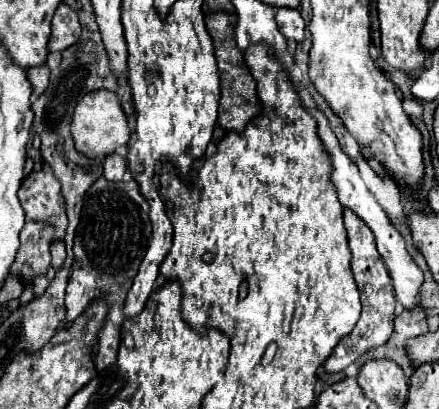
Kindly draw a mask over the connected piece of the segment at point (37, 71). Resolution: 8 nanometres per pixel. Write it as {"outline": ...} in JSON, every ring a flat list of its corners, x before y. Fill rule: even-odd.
{"outline":[[41,64,41,68,29,68,27,76,29,76,29,82,33,84,33,98,37,98,39,94,45,92,49,84,49,68,47,64]]}

